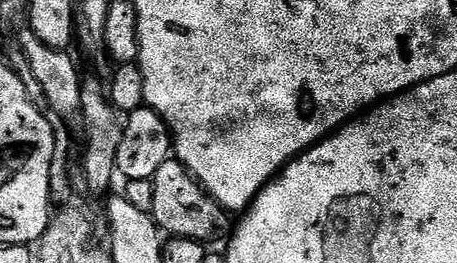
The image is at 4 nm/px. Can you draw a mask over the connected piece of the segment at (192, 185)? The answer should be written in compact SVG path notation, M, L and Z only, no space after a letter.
M177 158L166 160L164 166L160 166L160 170L156 170L153 181L152 215L155 224L167 237L179 236L189 240L209 242L209 240L220 239L222 235L225 237L231 231L231 213L227 212L225 208L221 208L207 194L205 188L198 183L197 178Z

